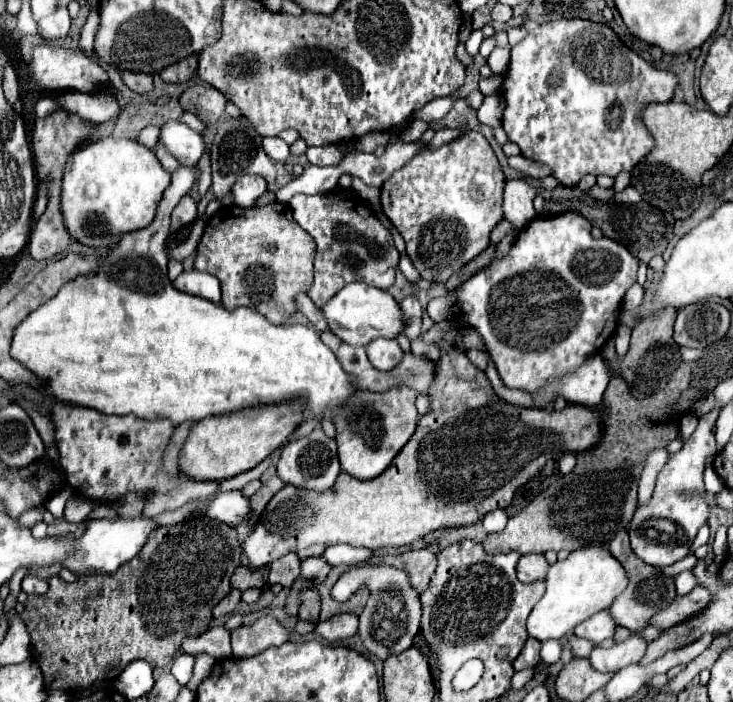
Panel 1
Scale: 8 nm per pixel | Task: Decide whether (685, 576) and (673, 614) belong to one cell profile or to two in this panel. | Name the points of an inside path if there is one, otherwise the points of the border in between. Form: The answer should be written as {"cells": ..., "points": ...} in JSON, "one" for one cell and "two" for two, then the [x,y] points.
{"cells":"two","points":[[677,596],[687,595],[688,593],[690,593],[690,591],[693,591],[699,584]]}

